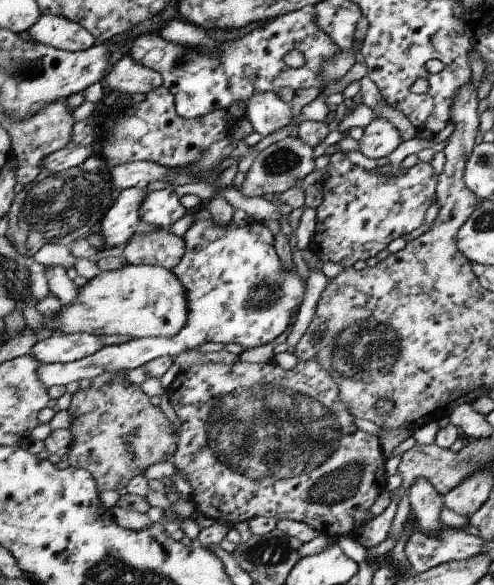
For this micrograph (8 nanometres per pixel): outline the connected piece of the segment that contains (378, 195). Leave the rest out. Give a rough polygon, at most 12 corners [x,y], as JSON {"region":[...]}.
{"region":[[329,156],[308,250],[342,269],[423,223],[429,162]]}

